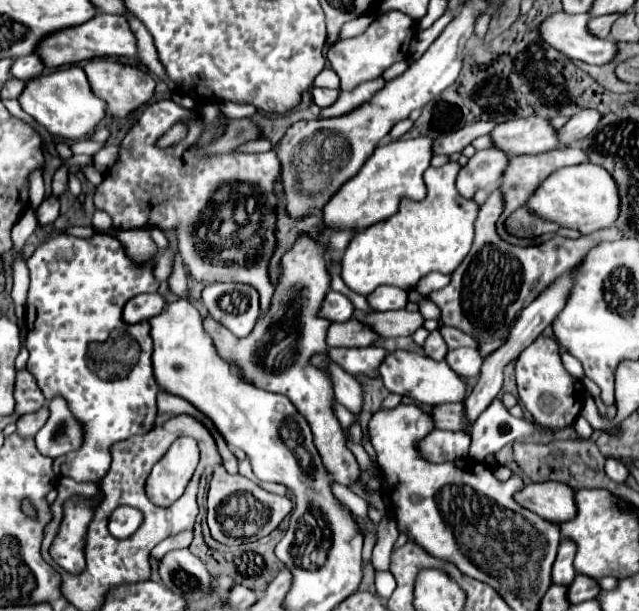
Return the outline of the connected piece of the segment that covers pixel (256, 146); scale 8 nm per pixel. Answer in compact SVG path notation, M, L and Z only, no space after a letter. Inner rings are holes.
M257 139L241 145L238 150L245 153L262 153L272 150L272 148L273 146L269 140Z

